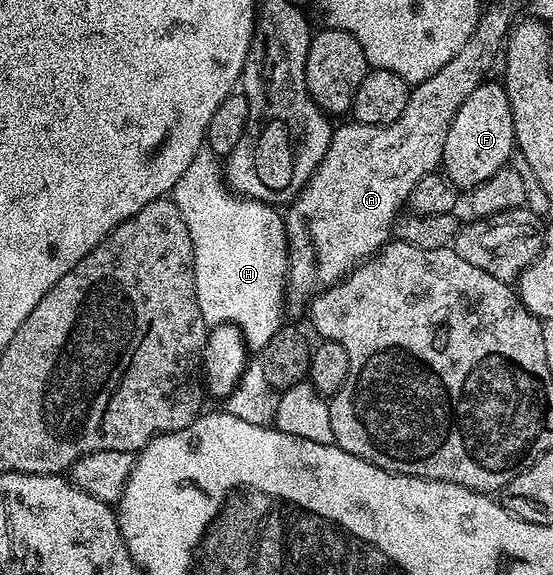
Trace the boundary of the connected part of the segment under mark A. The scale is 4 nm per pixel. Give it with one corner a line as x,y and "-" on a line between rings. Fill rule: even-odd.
485,22
472,40
444,65
434,77
415,84
402,117
385,127
371,127
353,122
352,127
337,126
326,153
307,183
295,192
292,204
284,215
284,232
288,234
288,278
286,287
292,291
327,292
352,274
358,261
367,261
389,242
390,232
407,204
410,193
424,175
431,175
441,166
450,125
456,119
462,101
485,78
484,70
496,54
501,54
506,39
496,23

